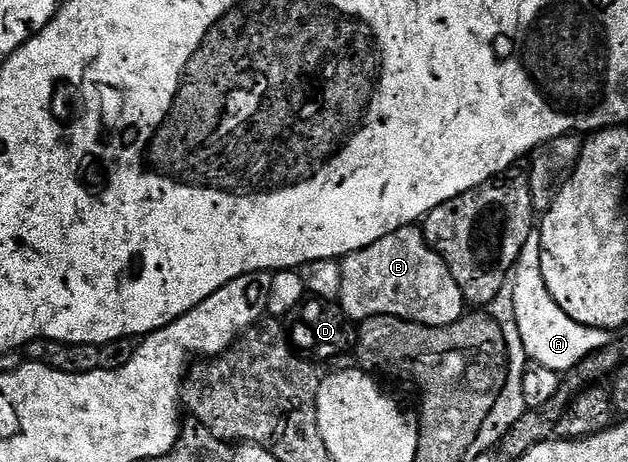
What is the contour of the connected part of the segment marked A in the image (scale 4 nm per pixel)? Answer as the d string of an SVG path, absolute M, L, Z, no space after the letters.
M534 231L527 239L511 277L511 289L512 285L511 317L517 321L526 355L532 364L551 367L556 373L563 375L568 369L580 365L585 358L609 344L611 337L606 330L592 329L583 323L575 323L575 319L568 317L555 303L543 277L540 232Z

